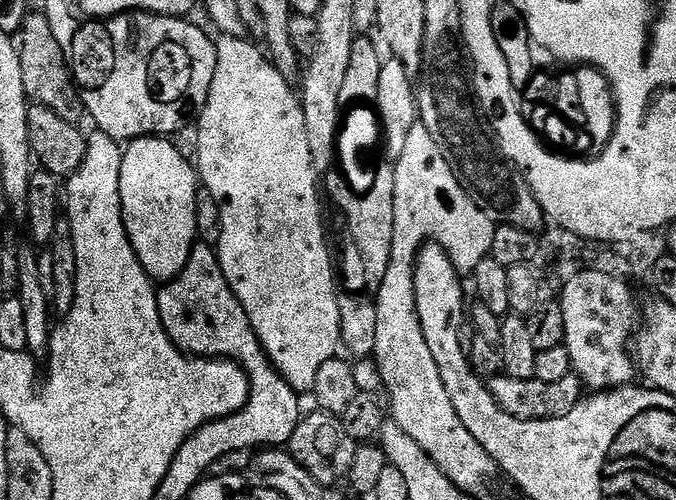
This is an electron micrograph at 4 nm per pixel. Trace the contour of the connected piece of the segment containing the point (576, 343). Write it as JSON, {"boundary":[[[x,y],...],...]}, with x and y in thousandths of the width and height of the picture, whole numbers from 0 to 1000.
{"boundary":[[[854,540],[848,554],[833,562],[834,586],[825,592],[831,612],[831,636],[837,642],[834,696],[843,708],[846,742],[862,760],[862,774],[870,780],[898,780],[920,776],[942,758],[944,738],[932,690],[944,654],[941,640],[941,592],[932,570],[916,550],[904,552],[880,540]]]}

